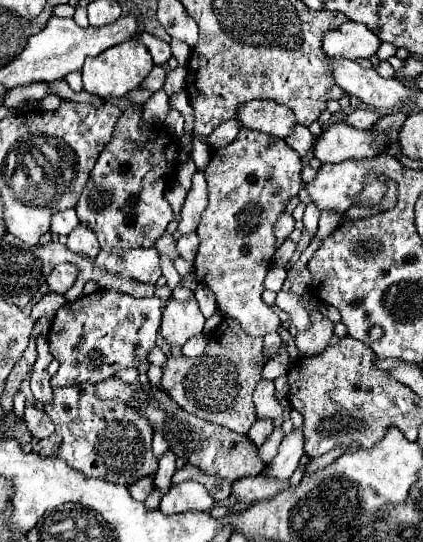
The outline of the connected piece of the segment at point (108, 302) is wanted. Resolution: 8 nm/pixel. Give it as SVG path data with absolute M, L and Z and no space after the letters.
M97 290L89 296L81 296L75 302L65 302L51 324L49 330L49 346L55 360L59 360L59 372L51 378L51 386L73 386L81 382L101 382L111 378L117 370L123 368L137 368L149 354L149 350L155 346L157 340L157 328L161 322L161 312L165 308L165 302L159 298L133 298L129 294L123 294L119 290Z

